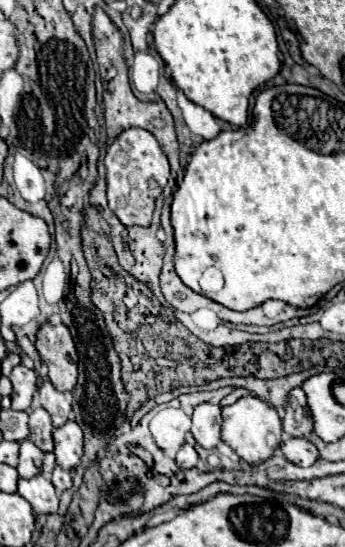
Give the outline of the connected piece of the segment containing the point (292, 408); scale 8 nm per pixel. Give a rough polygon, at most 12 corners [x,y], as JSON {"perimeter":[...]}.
{"perimeter":[[300,387],[288,393],[282,419],[286,435],[312,431],[306,397]]}

